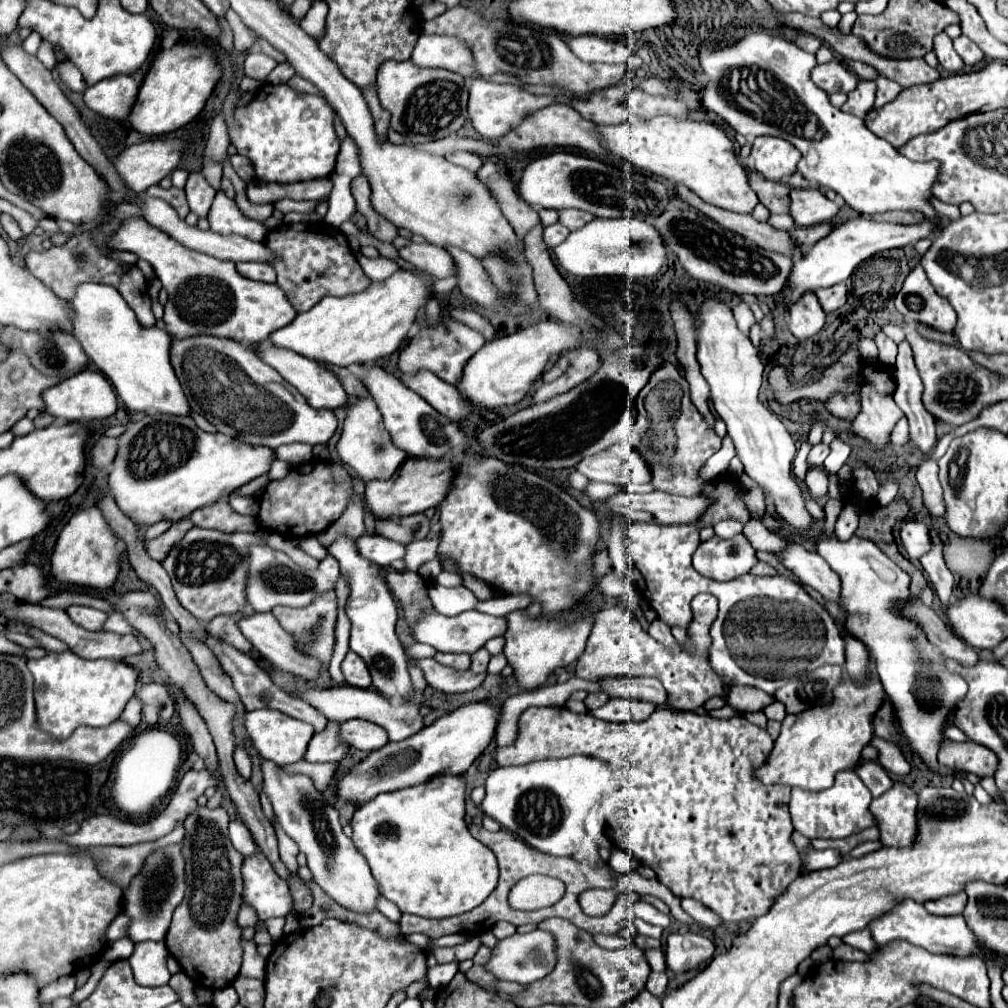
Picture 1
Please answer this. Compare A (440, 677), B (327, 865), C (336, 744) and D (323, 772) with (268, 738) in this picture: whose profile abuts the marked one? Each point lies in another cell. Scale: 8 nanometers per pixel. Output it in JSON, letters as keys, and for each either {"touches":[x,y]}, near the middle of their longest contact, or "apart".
{"A":"apart","B":{"touches":[273,761]},"C":{"touches":[307,746]},"D":{"touches":[293,762]}}

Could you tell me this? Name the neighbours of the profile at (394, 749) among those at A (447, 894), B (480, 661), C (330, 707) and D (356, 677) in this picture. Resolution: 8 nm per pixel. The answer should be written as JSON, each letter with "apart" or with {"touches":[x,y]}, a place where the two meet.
{"A":{"touches":[410,786]},"B":"apart","C":{"touches":[407,736]},"D":"apart"}

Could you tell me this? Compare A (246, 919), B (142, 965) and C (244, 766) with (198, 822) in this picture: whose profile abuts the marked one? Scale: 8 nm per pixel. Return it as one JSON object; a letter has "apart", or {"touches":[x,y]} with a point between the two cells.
{"A":{"touches":[237,917]},"B":{"touches":[166,948]},"C":"apart"}

